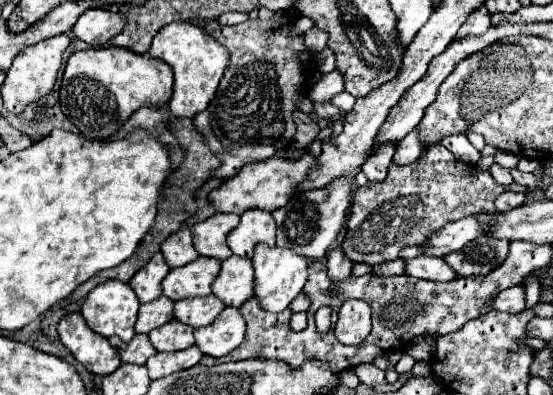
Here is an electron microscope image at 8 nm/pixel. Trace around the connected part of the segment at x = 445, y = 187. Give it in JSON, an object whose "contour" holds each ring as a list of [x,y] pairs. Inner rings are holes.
{"contour":[[[431,146],[413,164],[391,164],[385,182],[367,182],[355,190],[343,250],[351,262],[365,262],[371,266],[397,260],[401,248],[425,242],[431,232],[437,232],[447,222],[461,220],[469,214],[495,212],[493,202],[503,190],[529,192],[517,182],[501,186],[489,172],[455,160],[445,146]]]}

